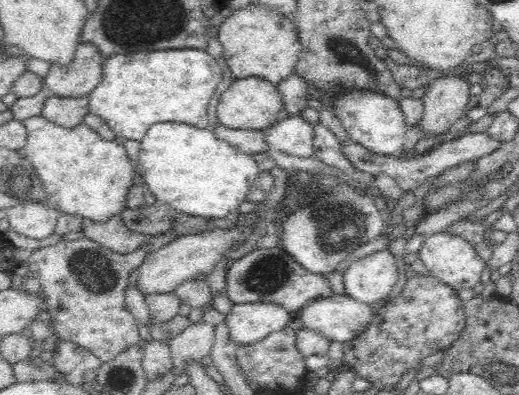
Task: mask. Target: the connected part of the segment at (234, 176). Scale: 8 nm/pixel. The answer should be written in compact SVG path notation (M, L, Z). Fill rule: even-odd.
M157 122L153 124L140 141L136 173L142 176L156 201L164 202L176 213L202 218L224 218L246 201L252 183L261 174L258 164L250 154L242 153L219 139L211 129L200 129L188 123Z

